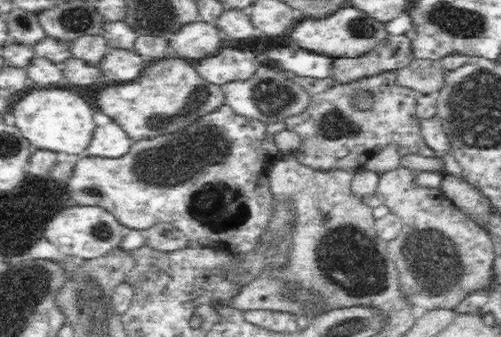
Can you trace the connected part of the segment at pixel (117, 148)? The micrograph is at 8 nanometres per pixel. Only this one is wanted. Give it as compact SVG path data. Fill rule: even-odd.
M111 120L107 125L97 127L92 144L83 152L82 158L124 158L135 144L136 141Z

